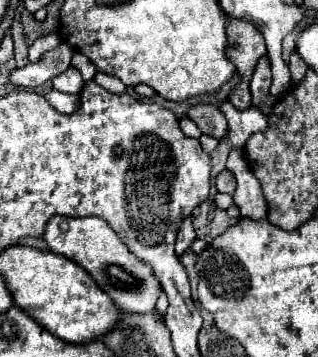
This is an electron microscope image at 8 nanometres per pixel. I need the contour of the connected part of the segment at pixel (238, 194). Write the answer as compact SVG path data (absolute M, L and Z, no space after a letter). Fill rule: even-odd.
M234 148L230 152L226 170L230 170L238 182L238 188L234 192L234 204L240 208L240 216L250 218L250 220L266 218L266 202L264 202L264 196L260 190L260 182L256 180L254 172L250 170L244 150Z

